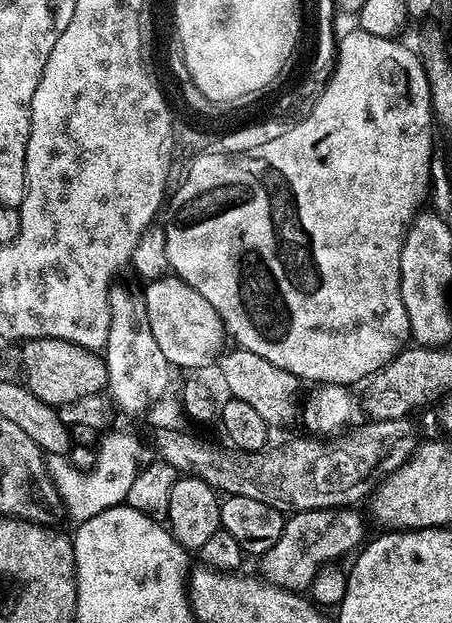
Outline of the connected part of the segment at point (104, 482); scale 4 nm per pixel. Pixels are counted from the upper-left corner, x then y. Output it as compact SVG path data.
M127 437L102 438L101 445L96 452L95 469L82 474L63 463L60 469L50 470L51 479L55 483L55 490L59 492L62 508L72 517L75 523L87 521L93 515L101 515L101 511L112 509L114 505L122 505L129 495L129 487L140 471L139 447Z

